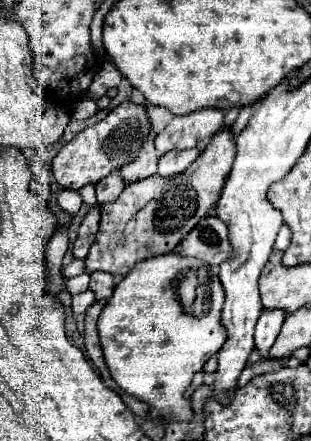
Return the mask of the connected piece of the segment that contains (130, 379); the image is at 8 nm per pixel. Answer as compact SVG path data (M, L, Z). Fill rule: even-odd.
M178 253L156 255L144 259L132 267L132 271L116 285L114 295L108 299L106 307L98 319L100 343L104 351L106 365L112 379L130 395L148 403L150 419L166 417L168 421L188 421L192 419L192 403L184 397L194 373L202 371L204 363L220 351L226 341L226 329L222 325L222 305L224 287L218 279L218 269L192 257L182 257Z

